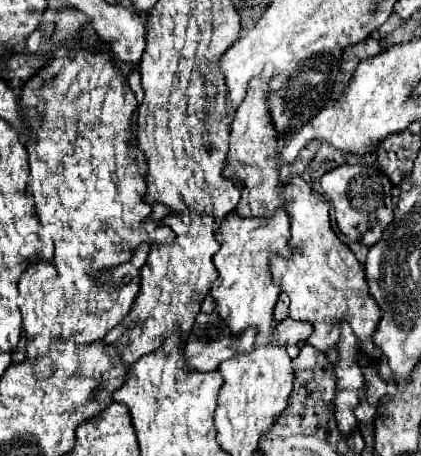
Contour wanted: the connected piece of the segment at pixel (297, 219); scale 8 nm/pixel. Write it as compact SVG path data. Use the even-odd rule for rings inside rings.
M266 67L262 73L262 79L254 79L250 83L246 99L234 113L232 129L230 129L230 149L228 153L246 153L248 157L242 155L242 167L236 167L236 171L242 171L242 199L236 207L236 215L254 215L254 217L272 217L276 209L286 209L292 229L290 229L290 255L280 257L272 255L270 257L270 271L274 283L288 293L290 297L290 317L294 319L304 319L314 325L314 333L306 339L312 347L318 351L326 351L336 345L340 337L340 321L346 319L356 337L362 343L362 352L367 356L370 364L363 368L366 385L368 385L368 401L370 411L364 413L366 419L374 419L376 415L376 405L378 399L388 391L387 382L378 377L377 362L382 356L378 347L370 341L374 327L378 325L376 321L380 319L380 309L374 303L374 299L368 295L368 283L364 279L364 269L354 257L354 253L336 237L336 233L330 227L330 217L328 217L328 201L320 199L316 191L312 191L300 175L292 177L292 185L286 187L282 185L278 177L278 161L274 157L274 151L270 145L264 143L276 143L274 127L270 127L270 115L266 115L266 79L270 79L272 67ZM268 151L268 155L264 155ZM252 153L252 159L250 159Z

